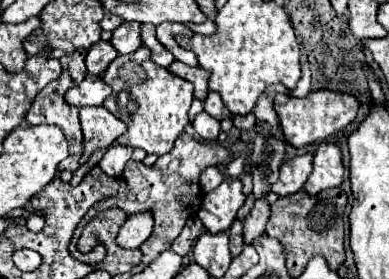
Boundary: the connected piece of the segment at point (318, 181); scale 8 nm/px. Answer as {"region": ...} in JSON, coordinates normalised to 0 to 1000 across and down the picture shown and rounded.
{"region":[[[825,509],[810,573],[805,573],[805,616],[784,659],[784,681],[794,695],[820,695],[835,674],[877,667],[882,652],[882,552],[866,516],[856,509]]]}

